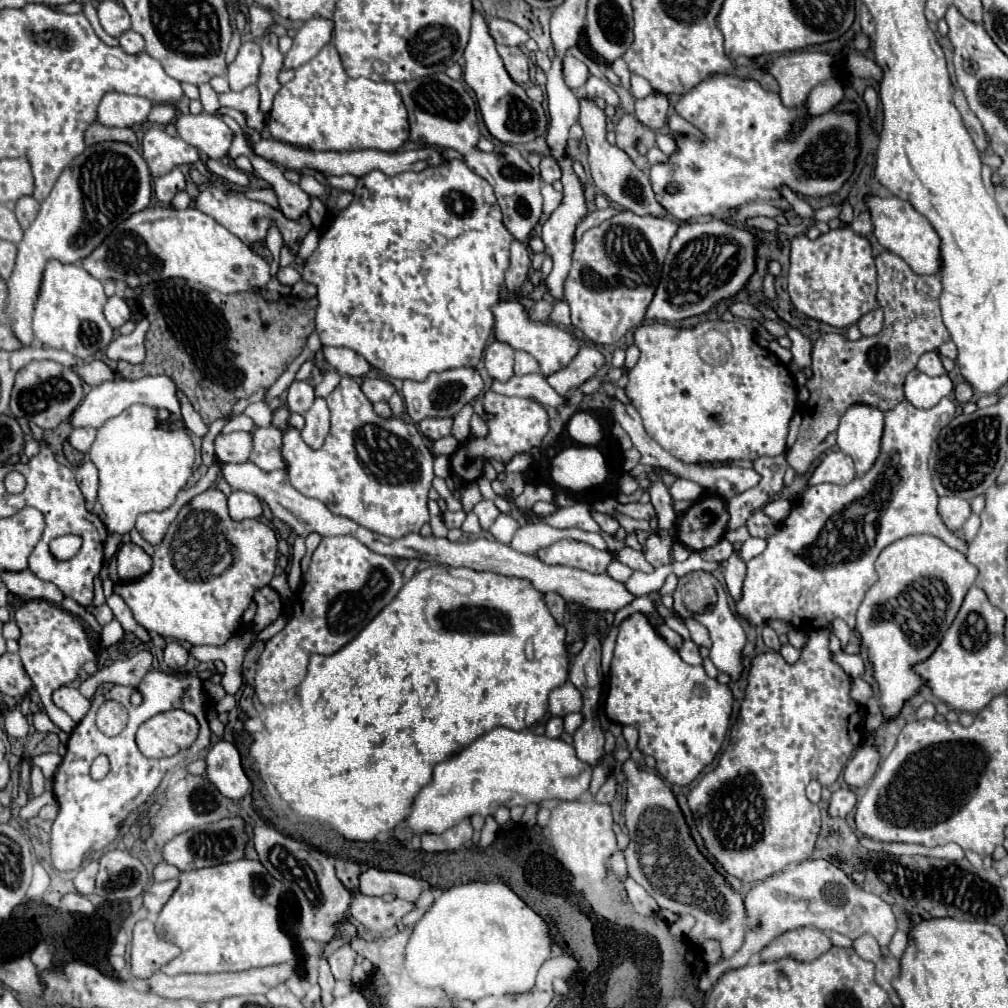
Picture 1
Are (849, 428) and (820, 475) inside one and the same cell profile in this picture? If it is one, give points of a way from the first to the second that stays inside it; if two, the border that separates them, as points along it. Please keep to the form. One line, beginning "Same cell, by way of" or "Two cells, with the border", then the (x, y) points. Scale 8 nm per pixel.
Two cells, with the border (836, 449), (842, 450), (846, 455), (849, 455), (852, 458), (857, 478)

